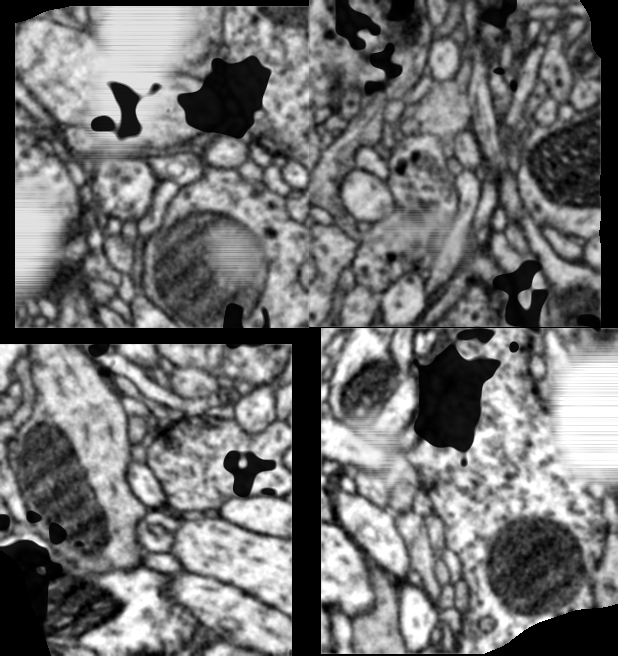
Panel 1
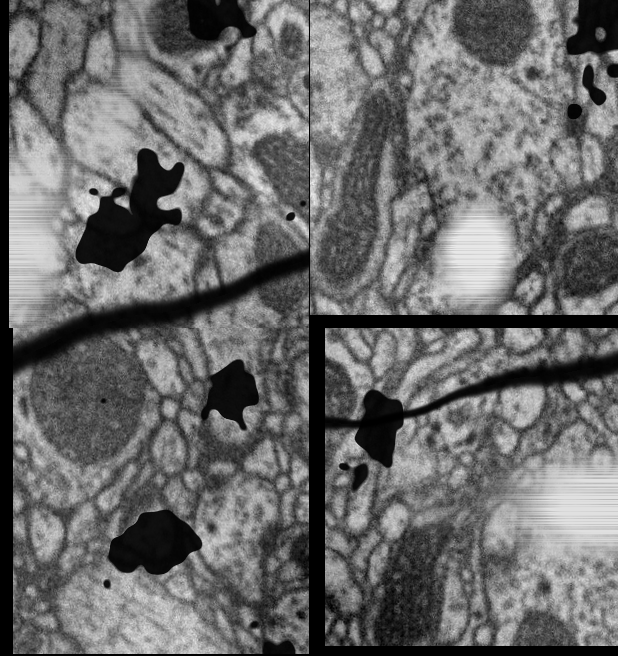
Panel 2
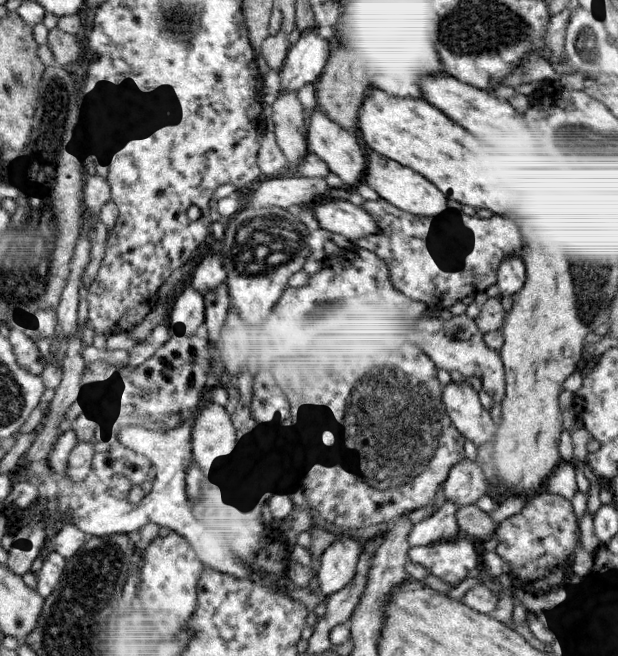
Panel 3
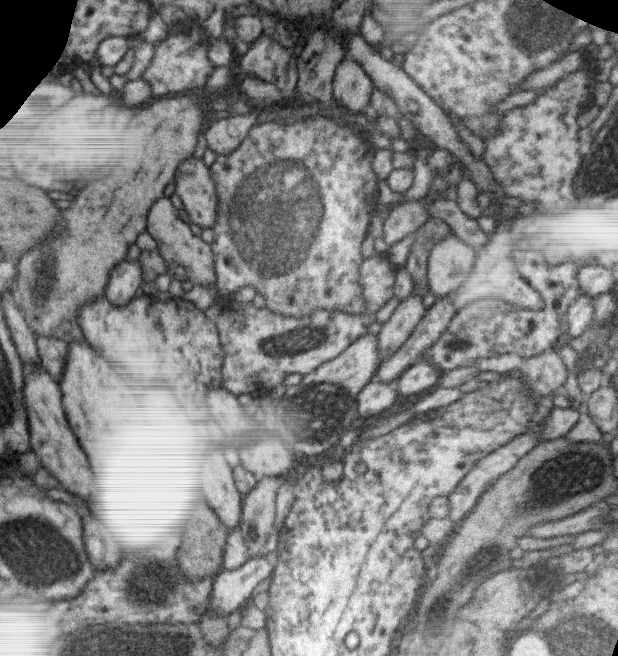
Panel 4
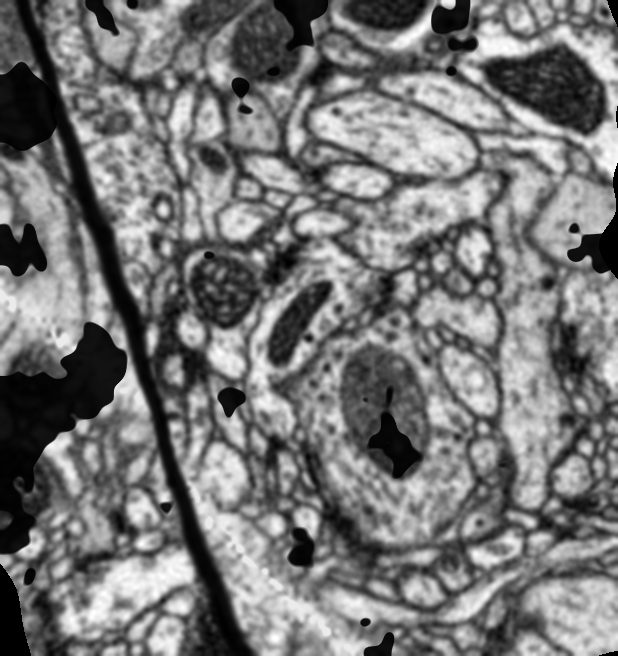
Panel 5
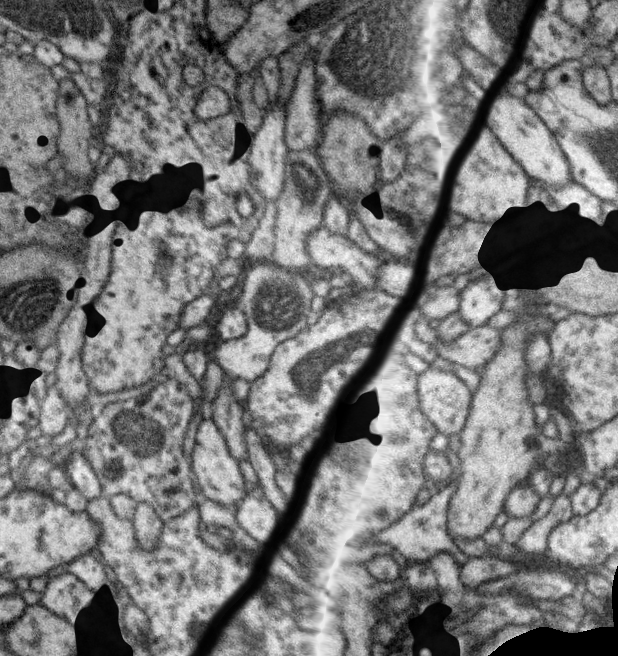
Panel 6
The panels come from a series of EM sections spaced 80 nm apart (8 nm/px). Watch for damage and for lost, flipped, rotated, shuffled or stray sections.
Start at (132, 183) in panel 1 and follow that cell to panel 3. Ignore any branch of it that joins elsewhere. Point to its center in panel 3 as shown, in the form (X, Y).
(451, 559)

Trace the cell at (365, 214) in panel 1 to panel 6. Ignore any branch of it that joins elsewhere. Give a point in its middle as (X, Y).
(216, 471)

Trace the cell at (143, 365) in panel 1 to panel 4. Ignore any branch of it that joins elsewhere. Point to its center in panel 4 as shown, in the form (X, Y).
(196, 188)

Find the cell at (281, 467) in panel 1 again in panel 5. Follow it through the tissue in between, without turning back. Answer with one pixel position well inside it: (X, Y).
(393, 226)

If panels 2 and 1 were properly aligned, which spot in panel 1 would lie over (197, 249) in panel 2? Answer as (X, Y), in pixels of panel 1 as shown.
(158, 499)

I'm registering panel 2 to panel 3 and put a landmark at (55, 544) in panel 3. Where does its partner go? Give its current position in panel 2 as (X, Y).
(380, 530)

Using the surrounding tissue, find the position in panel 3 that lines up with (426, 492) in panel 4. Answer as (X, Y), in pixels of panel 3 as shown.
(123, 218)

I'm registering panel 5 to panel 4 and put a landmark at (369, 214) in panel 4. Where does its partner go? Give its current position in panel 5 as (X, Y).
(315, 467)

